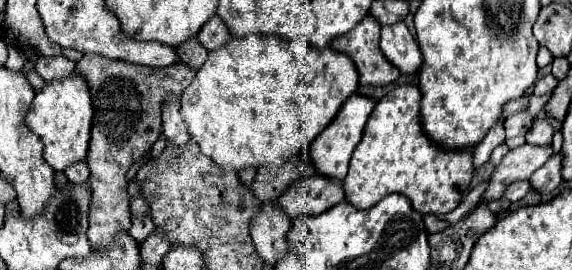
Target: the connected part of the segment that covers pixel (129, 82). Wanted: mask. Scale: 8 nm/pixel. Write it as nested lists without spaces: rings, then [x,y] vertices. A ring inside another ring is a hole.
[[[85,54],[77,62],[75,72],[85,78],[95,110],[87,154],[87,166],[91,170],[87,180],[91,192],[87,240],[93,246],[91,250],[103,250],[103,246],[111,246],[111,238],[115,238],[117,230],[131,228],[125,178],[127,170],[135,160],[143,158],[161,136],[163,102],[179,102],[183,90],[193,82],[195,72],[181,62],[164,68],[151,68],[119,60],[107,60],[95,54]],[[171,88],[177,88],[177,92],[173,92]]]

